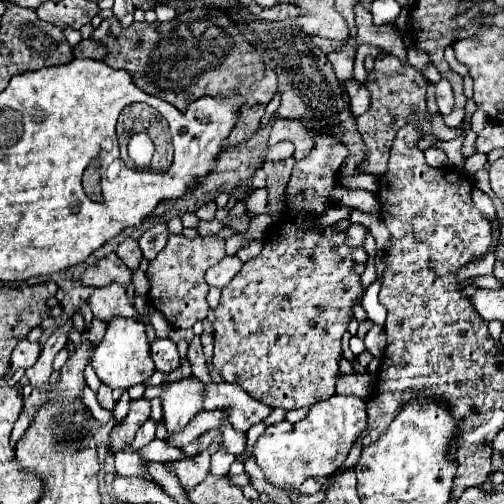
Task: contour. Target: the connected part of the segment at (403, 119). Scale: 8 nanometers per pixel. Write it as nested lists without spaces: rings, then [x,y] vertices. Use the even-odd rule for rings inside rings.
[[[380,54],[374,58],[374,70],[368,72],[368,80],[364,82],[366,90],[370,92],[370,108],[366,114],[356,116],[356,126],[358,132],[368,148],[368,156],[364,158],[364,164],[360,164],[360,172],[372,174],[372,176],[382,176],[386,172],[388,164],[388,154],[394,142],[396,132],[412,124],[414,128],[422,130],[422,138],[434,136],[436,140],[454,140],[464,134],[462,128],[448,128],[444,124],[442,114],[430,114],[426,108],[426,78],[416,72],[410,64],[402,64],[396,60],[396,56]]]

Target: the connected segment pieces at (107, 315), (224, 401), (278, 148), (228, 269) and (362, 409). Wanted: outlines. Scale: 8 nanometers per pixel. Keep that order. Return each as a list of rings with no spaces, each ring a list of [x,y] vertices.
[[[112,284],[106,288],[96,288],[88,298],[88,306],[90,306],[92,314],[104,322],[110,322],[110,318],[114,318],[114,316],[132,318],[136,314],[134,306],[126,298],[126,290],[118,284]]]
[[[232,382],[204,384],[204,408],[228,408],[230,424],[242,432],[262,422],[272,412],[272,408],[260,404],[258,400],[248,396],[238,384]]]
[[[278,142],[276,146],[268,148],[268,160],[284,160],[294,154],[294,142]]]
[[[224,256],[216,266],[208,268],[206,272],[206,282],[210,286],[218,286],[218,288],[224,288],[232,278],[234,274],[242,268],[242,260],[238,256]]]
[[[340,396],[314,404],[308,410],[308,416],[296,424],[286,420],[270,424],[264,434],[254,444],[256,464],[262,468],[264,476],[272,486],[286,492],[298,492],[300,484],[308,476],[330,474],[332,466],[342,466],[352,442],[360,436],[366,424],[366,402],[356,396]]]

